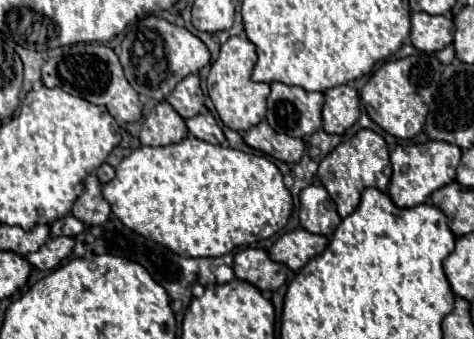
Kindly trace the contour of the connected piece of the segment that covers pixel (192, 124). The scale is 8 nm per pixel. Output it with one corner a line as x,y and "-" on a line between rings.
202,111
196,117
186,119
186,127
188,127
190,135
194,135
194,137
198,137
202,141
218,143
218,145
222,145
226,141
226,137
224,137
220,125
216,123
214,115
208,113
208,111

